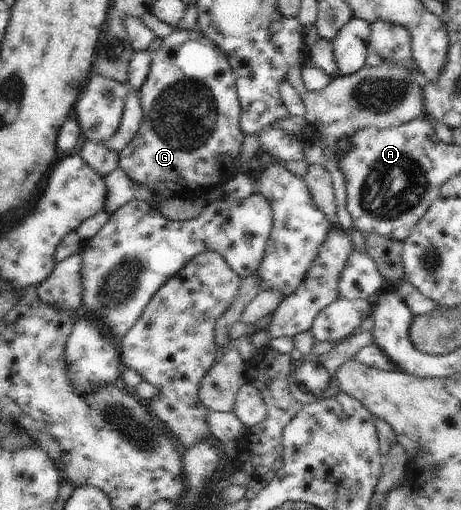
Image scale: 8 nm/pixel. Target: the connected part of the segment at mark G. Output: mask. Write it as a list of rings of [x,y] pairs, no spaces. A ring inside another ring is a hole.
[[[175,29],[152,54],[146,81],[139,89],[143,111],[140,129],[118,154],[118,165],[134,183],[158,194],[152,199],[155,204],[176,197],[200,199],[206,191],[224,185],[243,170],[238,155],[245,135],[239,124],[241,107],[236,78],[224,52],[200,31]]]

